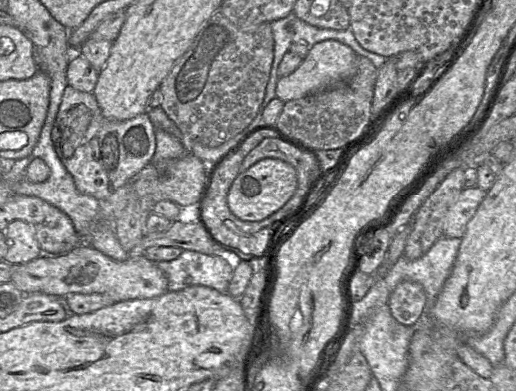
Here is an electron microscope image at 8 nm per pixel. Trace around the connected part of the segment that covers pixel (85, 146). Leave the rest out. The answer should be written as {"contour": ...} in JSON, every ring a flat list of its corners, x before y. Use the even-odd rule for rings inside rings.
{"contour":[[67,85,64,90,57,117,51,131,51,139,53,145,56,146,55,151,57,151,56,153,59,159,61,160,66,170,73,177,77,190,84,195,94,197,98,201,108,199,108,197,111,196,114,192,125,186,131,178,133,178,143,168,151,163,151,160,156,151,155,126,149,119,147,113,142,113,132,119,125,121,117,121,105,118,93,92,82,92,69,85],[79,104,84,104,89,109,91,114,91,121,84,137,82,138,79,146,75,149,73,155,70,158,66,158,62,151,61,137,64,127,69,127,70,110]]}

